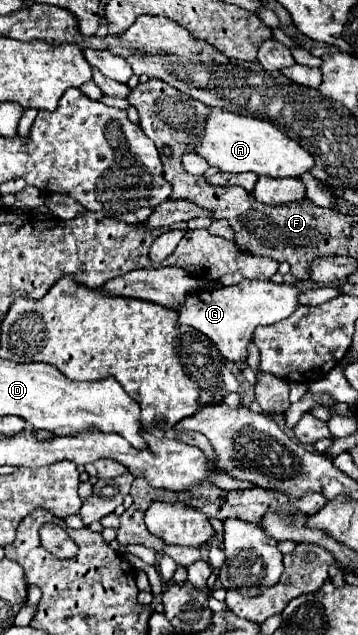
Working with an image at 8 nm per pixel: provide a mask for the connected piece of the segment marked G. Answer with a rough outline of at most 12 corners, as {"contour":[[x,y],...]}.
{"contour":[[271,281],[193,291],[179,323],[225,361],[245,361],[259,325],[289,317],[293,285]]}

